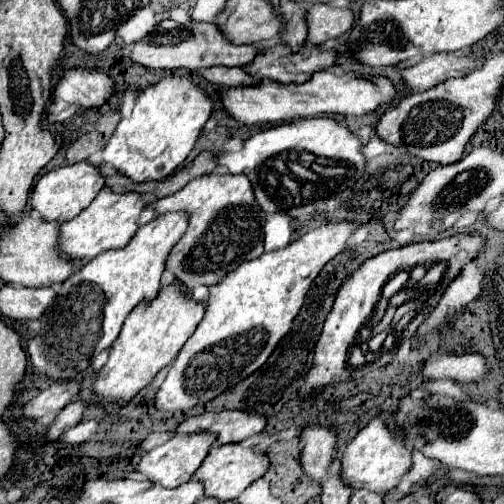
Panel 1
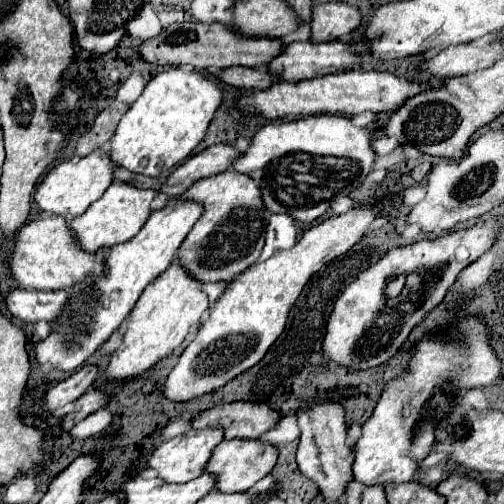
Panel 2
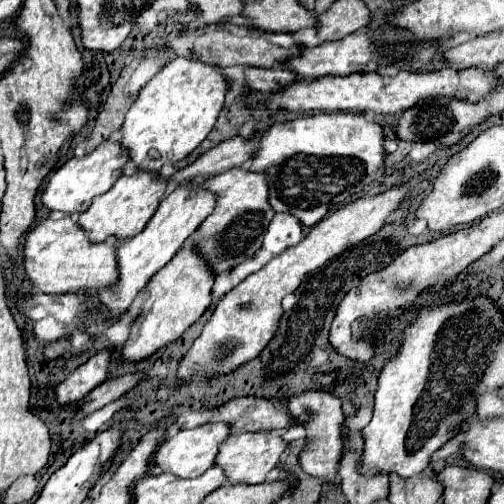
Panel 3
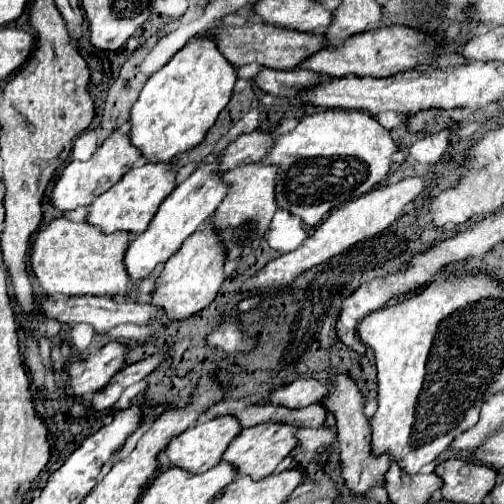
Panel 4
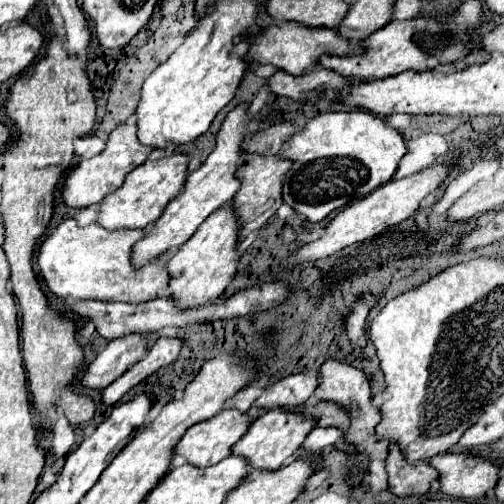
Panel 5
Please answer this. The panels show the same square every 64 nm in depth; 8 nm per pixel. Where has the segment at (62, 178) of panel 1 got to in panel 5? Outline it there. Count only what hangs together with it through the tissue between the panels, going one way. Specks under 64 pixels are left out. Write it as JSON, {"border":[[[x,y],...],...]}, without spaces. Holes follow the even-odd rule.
{"border":[[[120,124],[110,132],[108,144],[104,148],[104,152],[98,154],[98,158],[90,158],[90,160],[80,160],[66,176],[64,182],[64,190],[62,190],[62,200],[72,206],[72,208],[86,208],[92,204],[98,204],[100,200],[104,200],[104,196],[108,192],[114,192],[114,188],[120,188],[120,184],[124,182],[126,174],[132,172],[136,166],[140,166],[150,154],[154,152],[154,148],[144,148],[138,140],[136,140],[136,124]]]}

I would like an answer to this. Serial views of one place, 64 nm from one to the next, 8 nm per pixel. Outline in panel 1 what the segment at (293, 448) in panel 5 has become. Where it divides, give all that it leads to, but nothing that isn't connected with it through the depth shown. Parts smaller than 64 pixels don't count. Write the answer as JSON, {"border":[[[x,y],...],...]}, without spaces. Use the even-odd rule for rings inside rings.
{"border":[[[224,444],[214,446],[206,456],[204,464],[196,470],[200,482],[204,482],[204,496],[216,496],[218,500],[232,500],[238,498],[254,480],[262,478],[270,468],[270,458],[266,452],[256,452],[244,444]]]}

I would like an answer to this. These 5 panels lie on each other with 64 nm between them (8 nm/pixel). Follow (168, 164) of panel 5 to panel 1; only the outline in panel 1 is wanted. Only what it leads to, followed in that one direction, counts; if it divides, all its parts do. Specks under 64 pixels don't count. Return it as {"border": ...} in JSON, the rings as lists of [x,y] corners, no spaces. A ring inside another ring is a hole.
{"border":[[[104,188],[84,212],[80,212],[74,220],[60,224],[60,250],[74,260],[86,260],[86,258],[92,260],[100,252],[112,248],[124,248],[130,242],[130,238],[136,234],[138,230],[136,222],[144,208],[146,204],[140,200],[138,192],[116,194],[110,188]]]}

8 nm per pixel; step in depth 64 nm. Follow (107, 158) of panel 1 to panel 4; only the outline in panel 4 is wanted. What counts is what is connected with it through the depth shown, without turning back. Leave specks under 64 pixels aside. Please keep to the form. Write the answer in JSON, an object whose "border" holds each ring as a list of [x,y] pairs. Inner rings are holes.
{"border":[[[198,34],[144,84],[130,112],[132,144],[148,162],[172,162],[176,154],[202,142],[220,110],[230,102],[236,84],[236,66],[218,50],[214,34]]]}

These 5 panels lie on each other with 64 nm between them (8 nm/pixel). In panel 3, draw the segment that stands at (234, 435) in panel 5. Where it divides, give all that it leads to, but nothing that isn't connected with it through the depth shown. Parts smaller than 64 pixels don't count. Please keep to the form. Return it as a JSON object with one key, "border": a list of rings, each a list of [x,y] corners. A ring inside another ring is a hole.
{"border":[[[204,424],[198,426],[194,430],[178,430],[174,436],[166,438],[158,452],[154,454],[154,462],[158,466],[162,466],[166,472],[172,472],[180,478],[198,478],[202,476],[210,466],[214,466],[216,456],[218,456],[218,448],[220,444],[230,436],[228,432],[228,424]]]}

